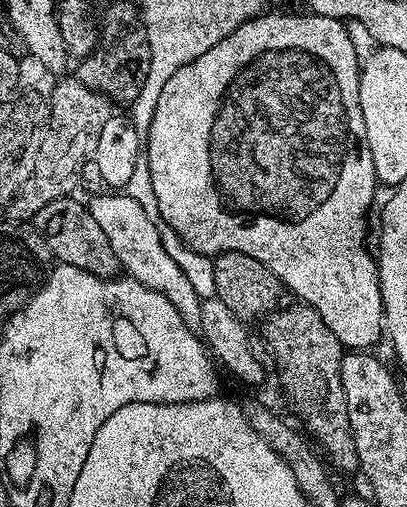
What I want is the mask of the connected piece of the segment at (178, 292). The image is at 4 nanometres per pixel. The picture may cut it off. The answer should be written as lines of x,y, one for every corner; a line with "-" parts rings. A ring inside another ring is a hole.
97,193
90,199
93,200
88,200
87,206
91,217
95,217
99,229
107,233
107,241
111,241
111,249
120,261
124,274
136,283
142,283
147,289
163,293
163,297
167,297
167,301
175,305
186,323
200,324
201,298
191,287
191,281
187,281
183,269
179,269
179,265
171,261
171,253
163,249
161,227
155,222
154,216
145,211
139,201
124,193

